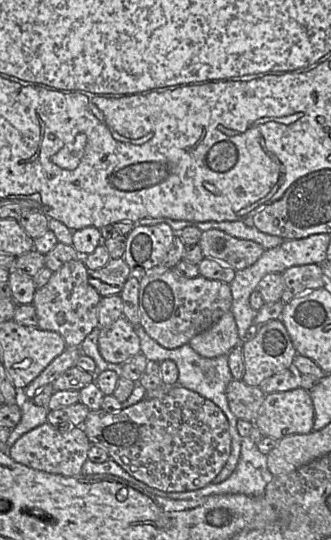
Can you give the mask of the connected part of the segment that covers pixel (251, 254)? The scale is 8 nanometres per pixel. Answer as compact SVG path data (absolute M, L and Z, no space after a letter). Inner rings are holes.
M218 229L203 231L198 244L205 258L217 260L234 270L253 265L265 250L252 240L239 239Z

